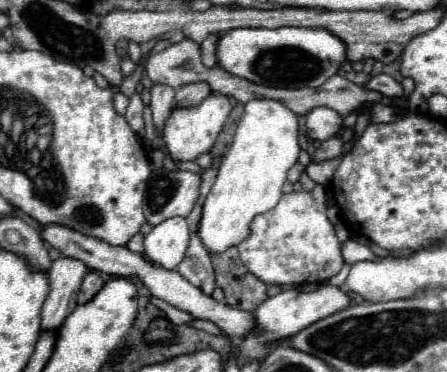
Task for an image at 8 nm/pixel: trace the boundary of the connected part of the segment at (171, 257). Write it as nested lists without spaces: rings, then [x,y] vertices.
[[[166,219],[144,237],[144,255],[164,269],[176,269],[186,255],[188,239],[186,219]]]

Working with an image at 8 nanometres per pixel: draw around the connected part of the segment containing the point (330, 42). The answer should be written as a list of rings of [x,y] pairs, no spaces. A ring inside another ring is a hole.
[[[234,29],[218,35],[216,59],[218,67],[234,77],[248,79],[266,87],[320,87],[324,85],[346,59],[344,43],[326,29]]]

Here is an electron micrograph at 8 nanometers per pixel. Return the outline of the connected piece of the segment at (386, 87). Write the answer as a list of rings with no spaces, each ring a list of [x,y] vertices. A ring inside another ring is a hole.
[[[384,73],[372,77],[364,87],[366,87],[366,89],[372,89],[372,91],[378,91],[378,93],[382,93],[382,95],[386,95],[386,97],[402,97],[402,95],[404,95],[402,85],[400,85],[394,77],[384,75]]]

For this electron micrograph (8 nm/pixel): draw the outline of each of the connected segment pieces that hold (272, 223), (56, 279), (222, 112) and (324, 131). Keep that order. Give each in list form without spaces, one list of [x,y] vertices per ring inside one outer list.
[[[316,185],[314,191],[292,191],[282,195],[280,203],[256,215],[250,223],[250,235],[238,245],[240,261],[250,273],[258,275],[264,283],[278,285],[304,285],[324,283],[340,273],[344,259],[340,241],[334,233],[330,219],[326,217],[326,193]]]
[[[60,257],[48,271],[50,293],[42,307],[42,331],[58,331],[64,319],[76,309],[76,295],[88,267],[70,257]]]
[[[214,93],[208,95],[196,107],[186,107],[186,109],[174,107],[172,115],[168,117],[168,121],[164,125],[164,133],[162,133],[162,141],[164,141],[170,157],[174,161],[196,161],[202,153],[208,153],[226,123],[230,109],[232,107],[228,103],[228,97],[214,95]]]
[[[316,107],[306,115],[306,129],[312,139],[326,141],[330,137],[336,137],[344,129],[342,115],[328,107]]]

